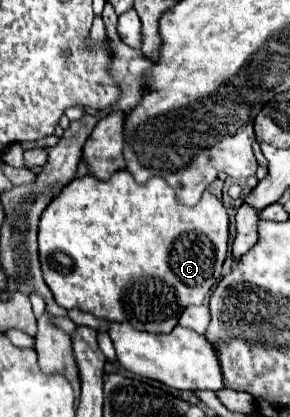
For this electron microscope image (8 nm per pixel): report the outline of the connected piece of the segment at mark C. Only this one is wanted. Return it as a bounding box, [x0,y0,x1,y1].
[38,171,230,333]

